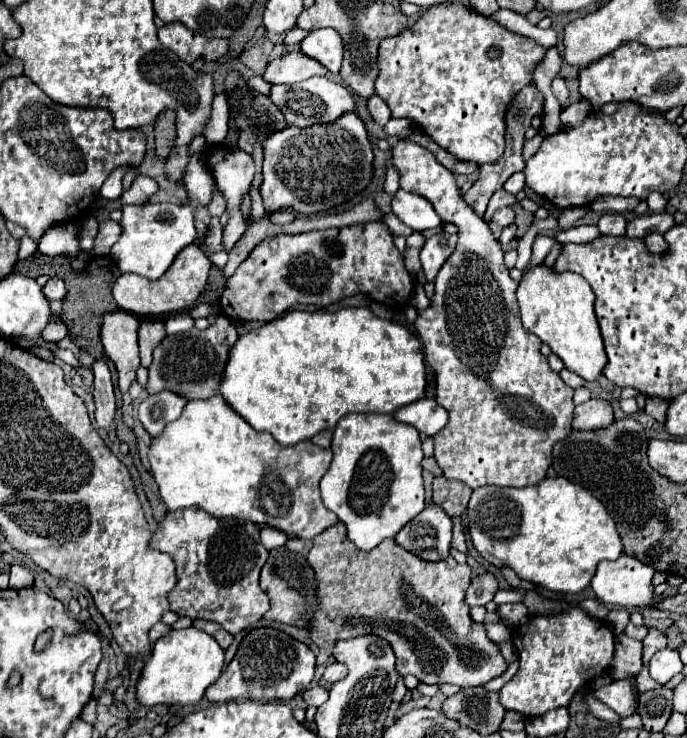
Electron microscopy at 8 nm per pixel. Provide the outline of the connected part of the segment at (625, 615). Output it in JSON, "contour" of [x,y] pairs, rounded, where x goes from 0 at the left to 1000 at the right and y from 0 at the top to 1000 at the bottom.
{"contour":[[[889,827],[886,835],[884,835],[884,840],[889,843],[892,856],[904,859],[910,854],[910,848],[916,846],[916,829],[913,827]]]}

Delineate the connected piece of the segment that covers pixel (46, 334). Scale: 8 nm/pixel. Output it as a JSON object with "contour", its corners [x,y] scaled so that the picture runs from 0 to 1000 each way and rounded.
{"contour":[[[77,431],[77,434],[71,436],[71,442],[63,447],[63,461],[77,463],[77,466],[89,463],[95,455],[98,455],[98,442],[95,442],[86,431]]]}

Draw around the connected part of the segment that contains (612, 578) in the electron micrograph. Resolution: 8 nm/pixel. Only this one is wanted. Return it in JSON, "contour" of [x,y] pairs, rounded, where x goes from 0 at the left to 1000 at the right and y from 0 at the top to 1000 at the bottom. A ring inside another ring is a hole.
{"contour":[[[904,751],[892,762],[886,762],[886,759],[872,762],[866,783],[860,789],[860,797],[878,818],[910,821],[913,827],[921,827],[921,824],[930,824],[930,821],[948,824],[959,816],[959,805],[953,805],[953,794],[948,791],[948,780],[951,780],[948,767],[939,767],[933,759],[927,759],[916,751]]]}

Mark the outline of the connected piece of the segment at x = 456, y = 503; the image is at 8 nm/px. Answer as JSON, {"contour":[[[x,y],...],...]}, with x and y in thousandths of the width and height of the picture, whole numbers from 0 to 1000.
{"contour":[[[651,648],[630,650],[630,680],[639,683],[654,699],[665,699],[680,688],[687,663],[671,653],[656,653]]]}

